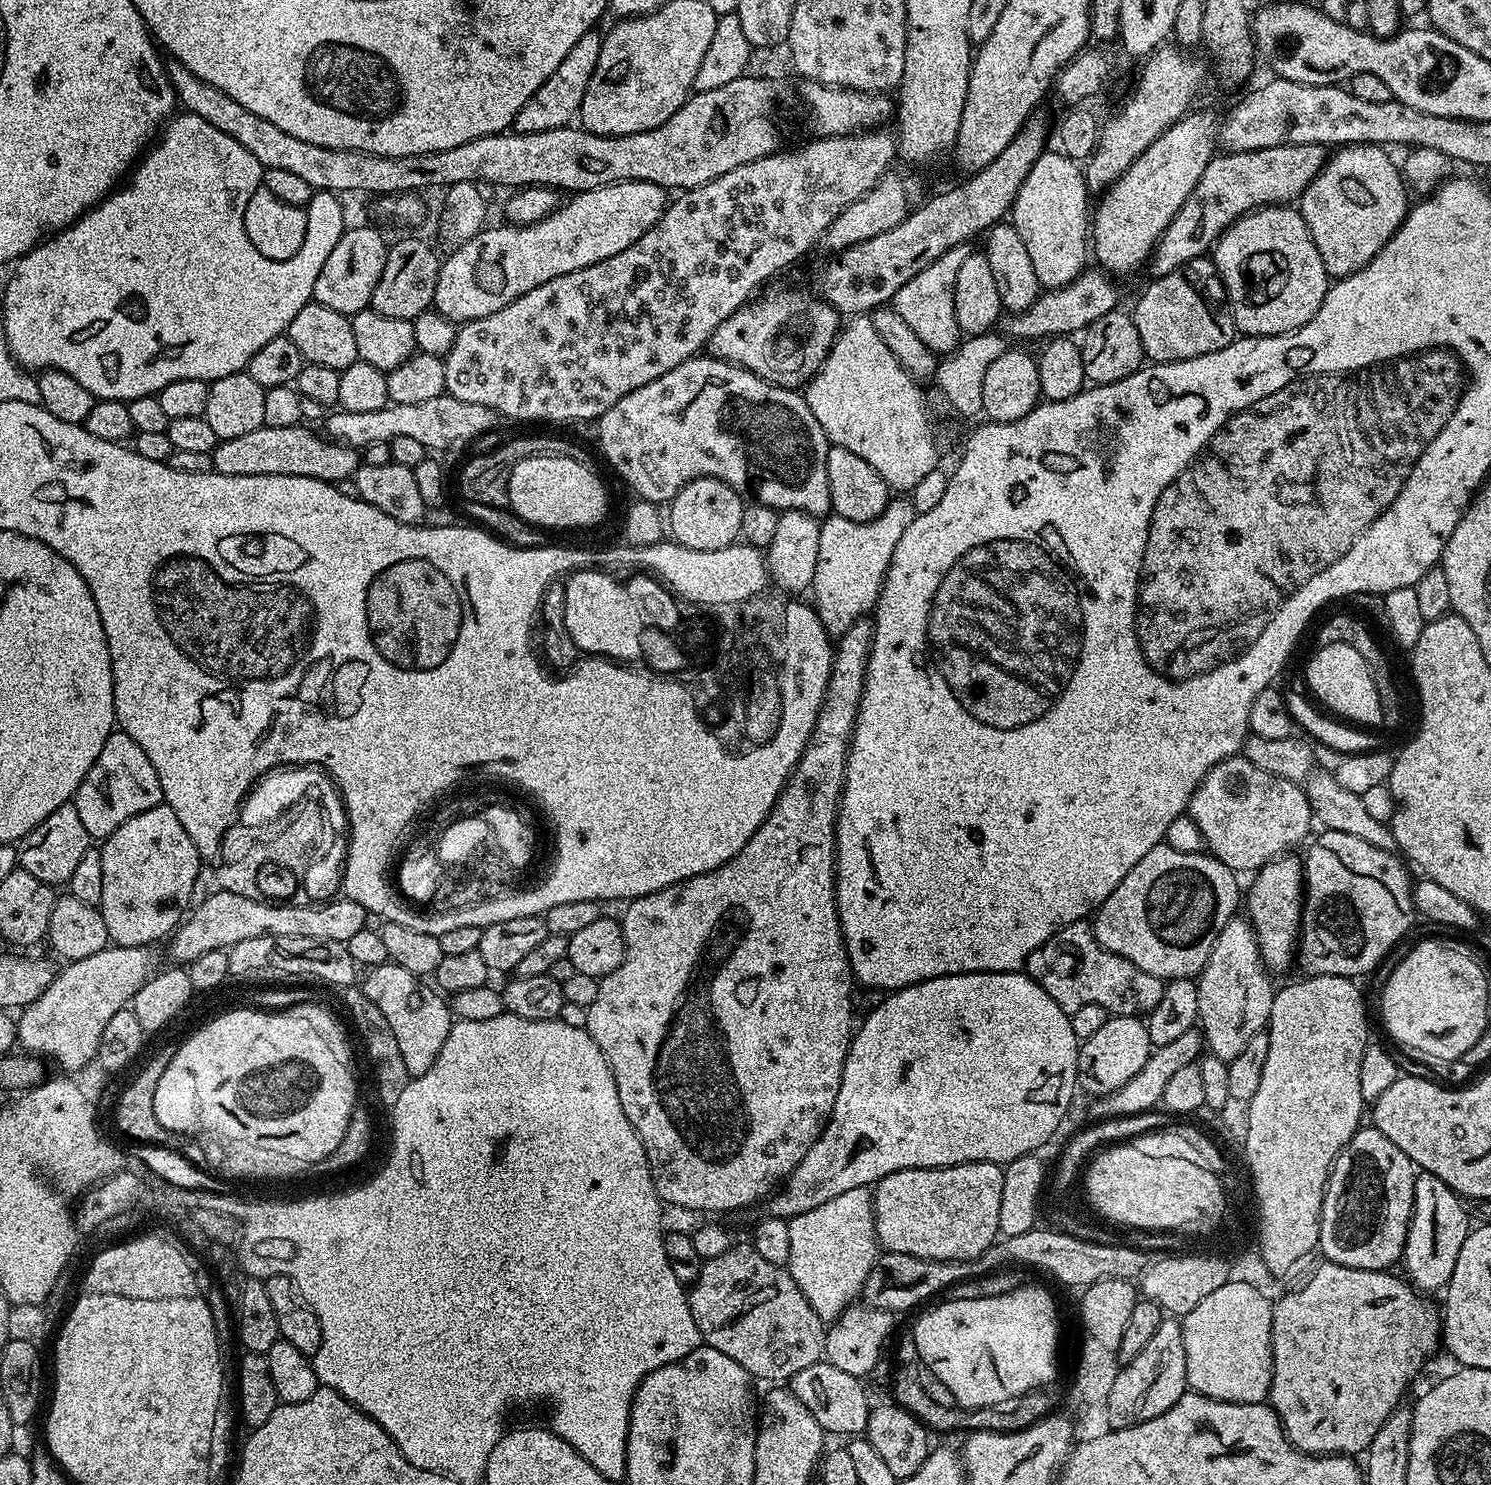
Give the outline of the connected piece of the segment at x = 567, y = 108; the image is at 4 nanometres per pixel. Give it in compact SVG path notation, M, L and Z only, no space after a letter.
M593 30L582 34L578 42L574 42L570 54L562 58L558 70L542 82L542 86L536 91L535 96L518 110L514 121L514 128L517 132L541 132L542 130L554 130L571 125L577 119L582 98L590 86L590 78L594 74L594 66L598 66L598 54L600 53L600 42L602 36L599 31Z

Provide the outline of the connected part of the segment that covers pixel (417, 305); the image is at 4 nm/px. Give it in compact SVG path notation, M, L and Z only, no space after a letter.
M416 236L393 243L386 254L386 266L382 266L382 278L378 278L378 286L374 286L370 306L378 314L386 314L386 318L415 320L418 314L433 307L432 299L438 286L441 263L441 257L432 253L431 246Z

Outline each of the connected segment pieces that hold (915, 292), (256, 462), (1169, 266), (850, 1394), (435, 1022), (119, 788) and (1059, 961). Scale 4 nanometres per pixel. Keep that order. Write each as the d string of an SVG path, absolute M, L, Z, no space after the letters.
M968 244L954 246L954 250L926 266L926 270L914 274L914 278L910 278L910 282L906 282L906 286L902 286L890 301L891 307L910 325L910 330L914 330L914 334L918 334L918 338L922 338L922 342L937 354L955 352L962 340L958 318L954 314L954 282L958 282L958 270L962 262L966 262L969 251Z
M262 427L238 438L219 441L212 452L213 469L227 476L301 476L329 482L351 481L362 463L357 449L337 444L327 435L304 427Z
M1283 144L1262 150L1228 152L1223 154L1224 156L1220 155L1213 155L1206 170L1202 170L1202 178L1198 178L1198 186L1194 186L1194 190L1190 190L1190 198L1186 198L1186 202L1182 202L1178 214L1174 214L1170 226L1166 226L1162 238L1157 242L1156 250L1150 261L1153 277L1165 276L1184 267L1190 260L1201 259L1215 245L1221 234L1234 221L1245 216L1247 212L1254 212L1257 208L1273 204L1288 206L1299 201L1306 186L1310 186L1310 182L1314 182L1314 178L1324 169L1326 163L1326 148L1322 144Z
M821 1360L792 1376L788 1388L814 1415L815 1421L824 1428L825 1433L856 1436L867 1429L872 1409L862 1384L859 1377L848 1374L827 1360Z
M391 962L380 964L365 976L368 977L362 980L362 987L366 998L370 998L374 1006L382 1010L386 1022L390 1022L390 1030L394 1030L398 1051L406 1062L409 1077L426 1074L426 1070L434 1066L434 1058L438 1058L442 1042L446 1042L454 1023L449 1001L435 987L427 988L421 977Z
M113 730L106 738L106 746L102 746L102 754L98 754L86 778L82 778L74 803L89 837L103 842L109 834L118 830L118 826L122 826L122 822L134 818L134 814L142 814L142 810L158 806L163 799L158 773L154 771L150 758L146 758L142 746L138 746L138 742L125 732Z
M1084 922L1065 924L1038 950L1031 952L1026 972L1069 1014L1087 1004L1097 1004L1112 1016L1143 1017L1158 1006L1165 985L1165 981L1154 974L1138 970L1134 962L1102 947Z

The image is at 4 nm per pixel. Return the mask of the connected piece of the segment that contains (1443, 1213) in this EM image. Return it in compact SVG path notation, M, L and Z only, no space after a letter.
M1421 1171L1414 1186L1414 1206L1408 1223L1404 1243L1402 1265L1408 1273L1407 1279L1421 1293L1432 1294L1435 1288L1447 1289L1448 1280L1454 1274L1454 1262L1458 1262L1458 1250L1466 1242L1470 1231L1465 1201L1434 1174Z

